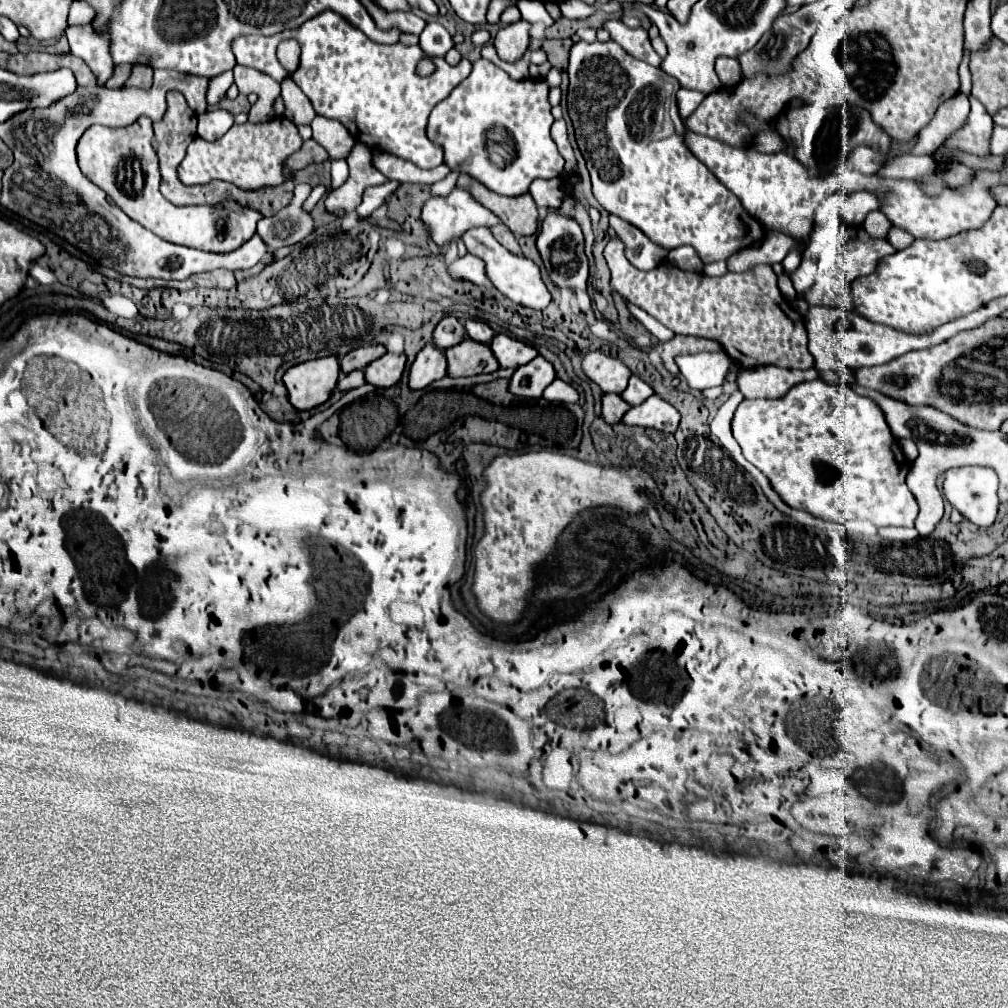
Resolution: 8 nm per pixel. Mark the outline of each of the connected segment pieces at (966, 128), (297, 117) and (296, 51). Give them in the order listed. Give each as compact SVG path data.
M969 97L969 99L971 99L971 113L969 113L965 125L955 129L945 139L945 143L931 155L937 165L949 167L955 161L957 151L971 153L977 157L991 155L989 139L991 139L991 131L993 131L993 119L977 99L973 99L973 97Z
M291 79L281 85L281 97L285 104L285 118L296 126L311 124L316 113L307 96Z
M287 39L281 42L277 49L277 57L281 61L281 65L287 71L295 71L295 67L299 65L300 45L295 39Z

